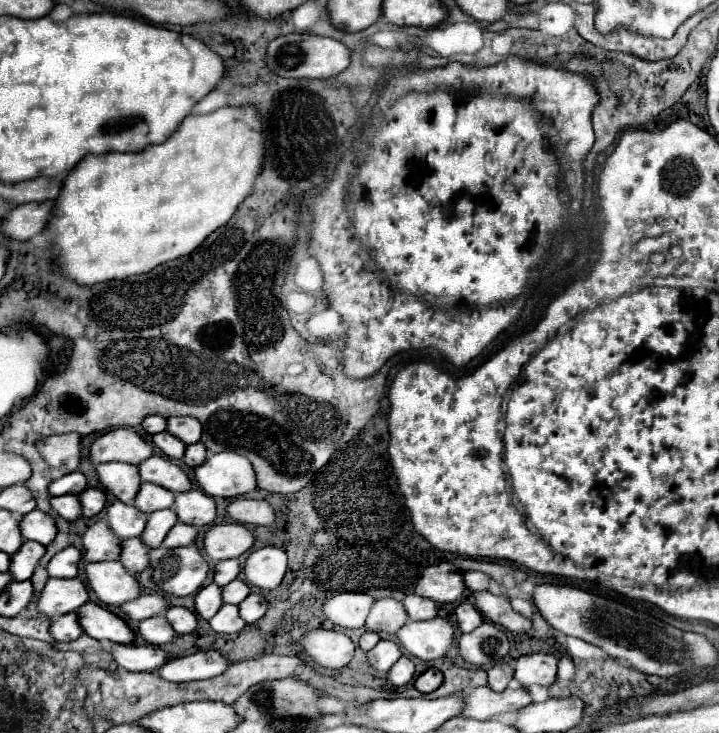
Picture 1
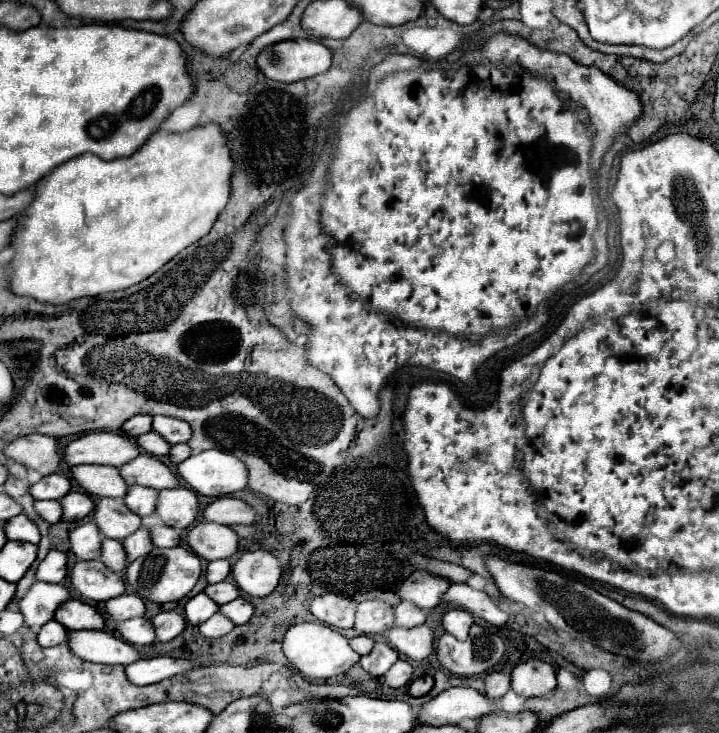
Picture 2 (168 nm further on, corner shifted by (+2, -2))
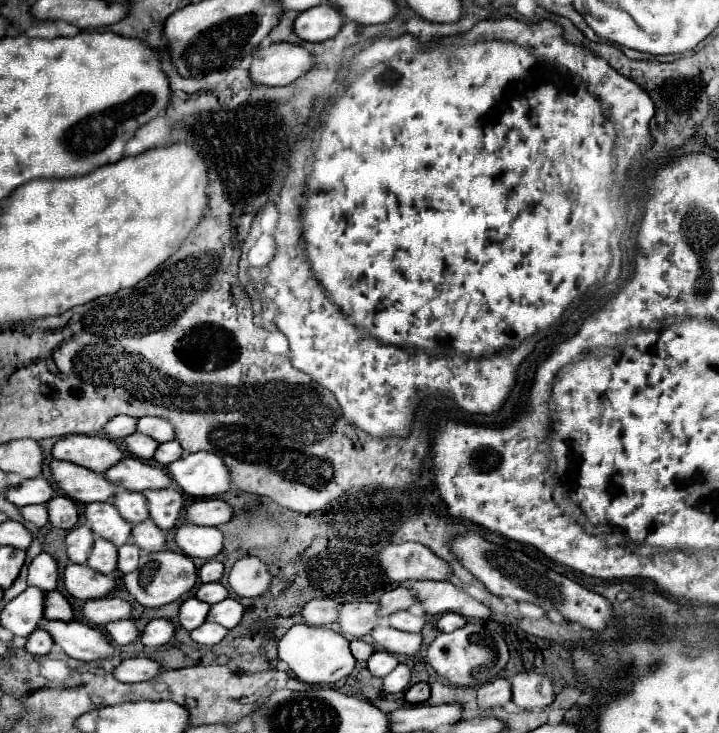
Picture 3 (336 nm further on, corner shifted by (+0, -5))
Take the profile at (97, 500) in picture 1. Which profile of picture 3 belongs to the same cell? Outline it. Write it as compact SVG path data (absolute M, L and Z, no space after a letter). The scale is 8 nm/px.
M58 495L58 497L52 497L48 503L48 521L58 527L58 529L72 529L78 521L78 507L72 499L64 497L64 495Z

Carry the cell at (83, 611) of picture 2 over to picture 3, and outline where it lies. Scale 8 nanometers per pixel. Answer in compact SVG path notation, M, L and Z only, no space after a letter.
M60 591L44 593L44 617L58 619L58 621L72 621L72 617L74 617L72 607Z

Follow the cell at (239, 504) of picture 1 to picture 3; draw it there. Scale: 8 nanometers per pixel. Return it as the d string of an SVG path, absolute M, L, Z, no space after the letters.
M202 499L186 507L186 519L192 525L222 525L234 515L232 507L222 499Z

